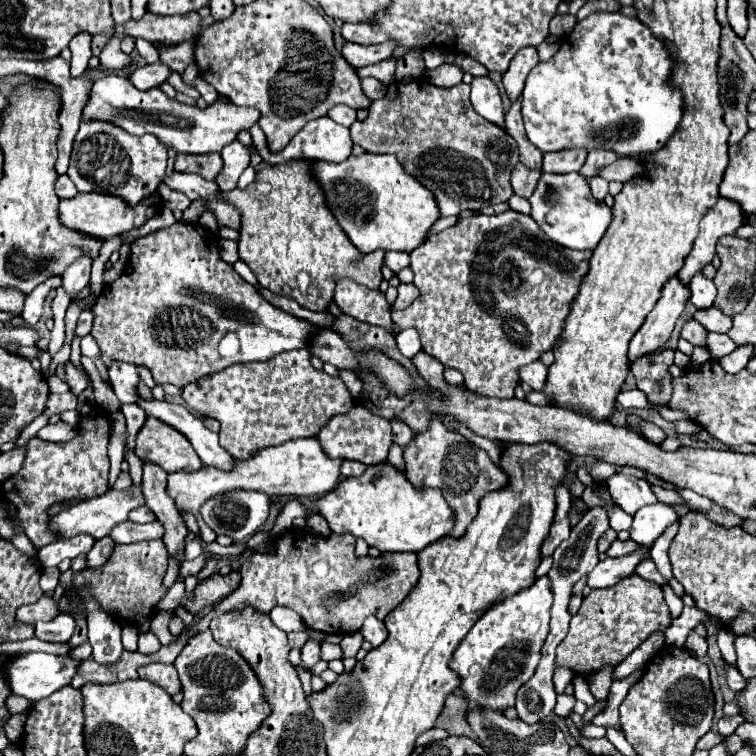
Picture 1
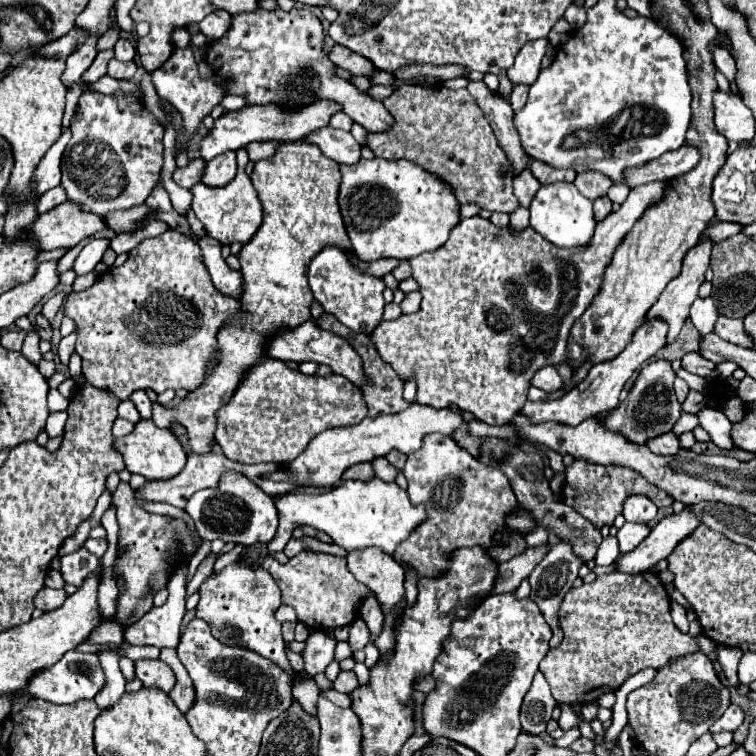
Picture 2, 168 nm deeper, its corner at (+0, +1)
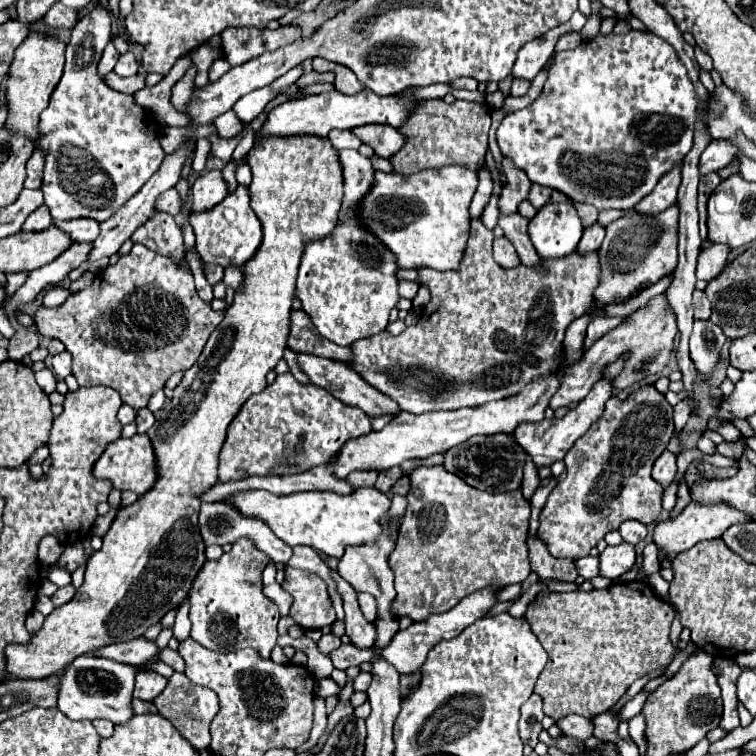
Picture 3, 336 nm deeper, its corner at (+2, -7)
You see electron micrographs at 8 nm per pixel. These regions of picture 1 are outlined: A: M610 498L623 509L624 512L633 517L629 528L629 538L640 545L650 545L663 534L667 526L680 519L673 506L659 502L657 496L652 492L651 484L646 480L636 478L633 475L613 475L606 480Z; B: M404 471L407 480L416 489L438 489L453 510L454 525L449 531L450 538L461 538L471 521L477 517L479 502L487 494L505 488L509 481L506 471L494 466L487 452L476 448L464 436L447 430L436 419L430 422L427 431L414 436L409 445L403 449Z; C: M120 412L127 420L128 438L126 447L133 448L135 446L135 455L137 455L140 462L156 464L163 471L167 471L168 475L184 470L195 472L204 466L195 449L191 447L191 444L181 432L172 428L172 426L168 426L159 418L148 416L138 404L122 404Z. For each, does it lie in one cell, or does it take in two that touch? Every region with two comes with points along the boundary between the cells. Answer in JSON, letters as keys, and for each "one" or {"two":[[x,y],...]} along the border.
{"A":{"two":[[657,501],[641,507],[631,516]]},"B":"one","C":{"two":[[148,416],[134,438],[135,445]]}}

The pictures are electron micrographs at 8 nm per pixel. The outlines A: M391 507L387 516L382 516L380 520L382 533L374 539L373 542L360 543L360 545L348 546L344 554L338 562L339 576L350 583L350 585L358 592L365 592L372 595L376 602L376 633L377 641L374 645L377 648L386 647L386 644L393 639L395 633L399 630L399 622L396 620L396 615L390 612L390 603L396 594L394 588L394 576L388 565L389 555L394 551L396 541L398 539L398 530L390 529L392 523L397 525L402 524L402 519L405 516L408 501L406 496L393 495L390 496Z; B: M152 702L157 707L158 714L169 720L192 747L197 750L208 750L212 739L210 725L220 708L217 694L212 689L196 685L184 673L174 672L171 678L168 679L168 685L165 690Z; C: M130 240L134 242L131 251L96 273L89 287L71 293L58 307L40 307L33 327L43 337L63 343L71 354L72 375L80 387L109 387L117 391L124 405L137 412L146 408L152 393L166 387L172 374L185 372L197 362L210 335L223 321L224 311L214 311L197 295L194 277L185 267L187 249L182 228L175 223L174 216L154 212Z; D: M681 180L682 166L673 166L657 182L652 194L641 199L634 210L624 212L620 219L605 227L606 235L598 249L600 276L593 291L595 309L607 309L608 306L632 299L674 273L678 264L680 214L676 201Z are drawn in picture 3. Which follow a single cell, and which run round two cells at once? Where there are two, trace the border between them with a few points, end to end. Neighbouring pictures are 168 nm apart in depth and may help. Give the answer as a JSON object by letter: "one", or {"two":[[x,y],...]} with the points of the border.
{"A":"one","B":"one","C":{"two":[[134,243],[139,242],[150,250],[169,257],[175,264],[184,267]]},"D":{"two":[[675,201],[655,214],[644,214],[641,211],[633,210]]}}

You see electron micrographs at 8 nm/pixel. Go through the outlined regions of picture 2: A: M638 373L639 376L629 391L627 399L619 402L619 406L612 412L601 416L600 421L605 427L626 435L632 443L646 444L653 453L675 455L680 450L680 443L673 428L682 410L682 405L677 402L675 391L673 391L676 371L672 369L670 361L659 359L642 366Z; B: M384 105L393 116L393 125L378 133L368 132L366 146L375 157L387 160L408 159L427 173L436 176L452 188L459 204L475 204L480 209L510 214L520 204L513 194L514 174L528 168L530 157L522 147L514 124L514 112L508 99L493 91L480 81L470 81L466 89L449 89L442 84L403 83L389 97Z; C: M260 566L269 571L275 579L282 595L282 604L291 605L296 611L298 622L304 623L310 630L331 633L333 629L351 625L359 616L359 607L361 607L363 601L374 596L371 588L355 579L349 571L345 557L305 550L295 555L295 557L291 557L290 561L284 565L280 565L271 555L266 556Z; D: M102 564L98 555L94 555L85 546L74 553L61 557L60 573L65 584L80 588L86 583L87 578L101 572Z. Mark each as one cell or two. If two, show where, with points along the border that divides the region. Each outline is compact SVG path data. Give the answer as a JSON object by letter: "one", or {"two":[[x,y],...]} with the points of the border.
{"A":{"two":[[672,431],[652,436],[646,443]]},"B":{"two":[[466,88],[488,122],[498,143],[506,152],[514,173]]},"C":"one","D":"one"}

